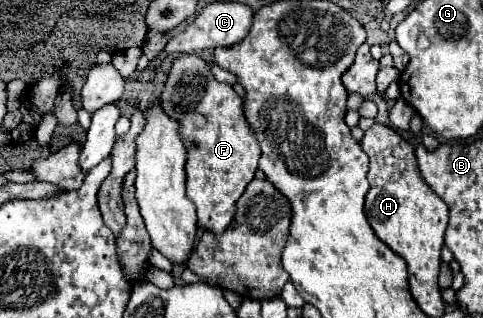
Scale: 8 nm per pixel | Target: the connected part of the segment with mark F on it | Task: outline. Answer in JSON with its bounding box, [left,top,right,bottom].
[163,54,261,236]

